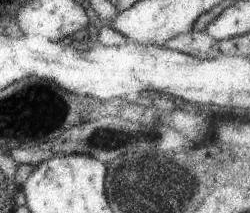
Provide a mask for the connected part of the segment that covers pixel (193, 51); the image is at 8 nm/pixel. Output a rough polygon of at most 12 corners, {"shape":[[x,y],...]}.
{"shape":[[192,30],[159,46],[198,58],[220,55],[217,40]]}

